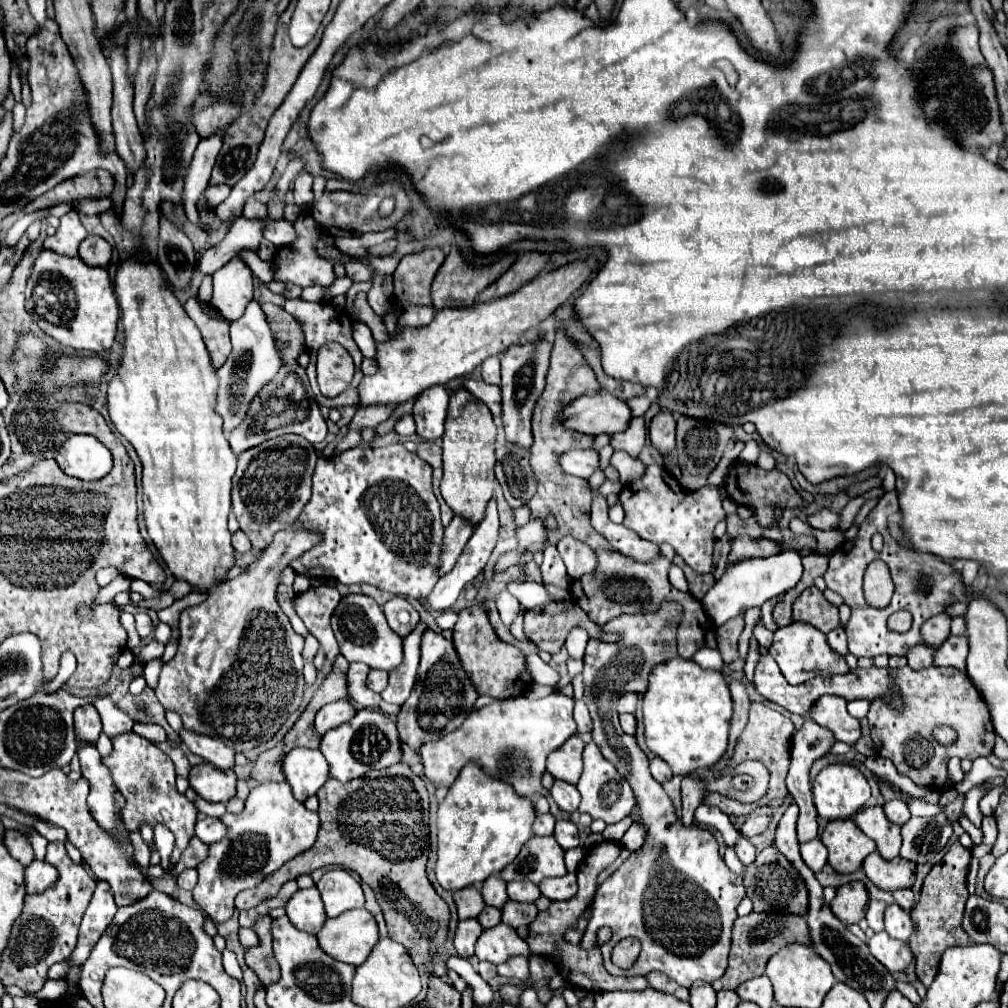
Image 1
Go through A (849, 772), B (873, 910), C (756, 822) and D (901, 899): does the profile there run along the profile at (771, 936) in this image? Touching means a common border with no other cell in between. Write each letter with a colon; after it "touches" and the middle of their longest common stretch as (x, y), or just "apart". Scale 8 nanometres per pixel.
A: apart
B: apart
C: apart
D: apart

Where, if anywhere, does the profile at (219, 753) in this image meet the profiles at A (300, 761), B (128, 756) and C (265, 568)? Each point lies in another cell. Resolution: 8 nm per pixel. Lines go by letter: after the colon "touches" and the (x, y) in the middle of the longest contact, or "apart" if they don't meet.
A: apart
B: apart
C: touches (210, 736)

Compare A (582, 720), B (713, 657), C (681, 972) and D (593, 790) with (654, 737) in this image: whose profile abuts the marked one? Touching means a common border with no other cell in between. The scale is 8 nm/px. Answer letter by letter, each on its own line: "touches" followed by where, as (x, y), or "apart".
A: apart
B: touches (704, 667)
C: touches (660, 663)
D: apart

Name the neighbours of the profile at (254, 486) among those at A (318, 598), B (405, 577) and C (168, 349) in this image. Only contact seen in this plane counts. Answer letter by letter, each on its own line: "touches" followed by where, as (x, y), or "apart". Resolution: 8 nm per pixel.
A: apart
B: touches (311, 490)
C: touches (231, 483)

